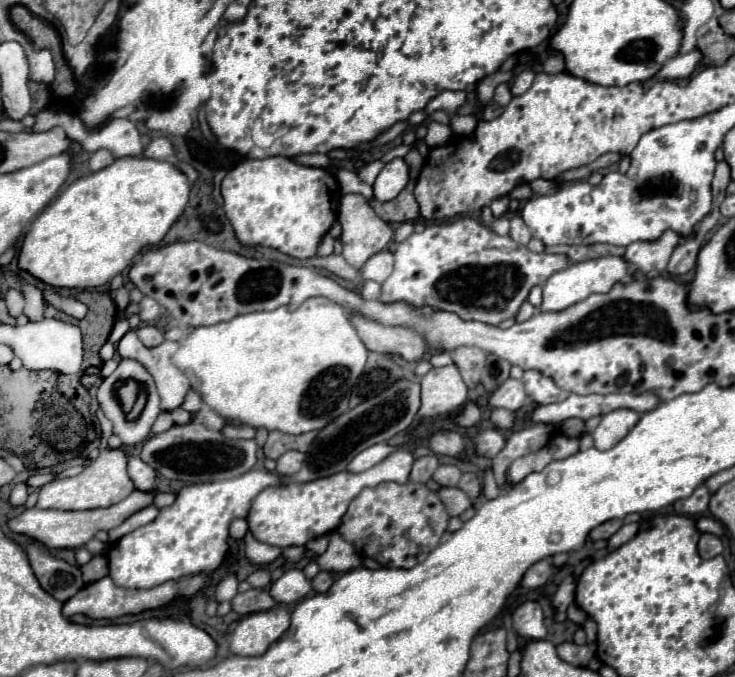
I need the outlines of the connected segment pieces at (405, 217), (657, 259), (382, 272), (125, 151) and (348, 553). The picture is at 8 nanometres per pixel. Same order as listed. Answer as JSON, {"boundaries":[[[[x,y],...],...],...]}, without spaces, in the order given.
{"boundaries":[[[[407,186],[395,200],[389,200],[389,202],[371,200],[369,204],[375,210],[375,214],[385,222],[401,224],[401,222],[417,222],[417,220],[421,220],[419,204],[417,204],[417,200],[413,196],[413,186]]],[[[665,232],[659,240],[655,240],[655,244],[647,244],[647,242],[629,244],[623,258],[627,264],[631,264],[633,270],[663,272],[677,244],[679,244],[679,236],[675,236],[675,232]]],[[[383,250],[383,252],[377,252],[375,256],[371,256],[371,260],[367,260],[367,264],[361,270],[361,278],[383,282],[383,280],[387,280],[387,276],[391,272],[393,272],[393,252]]],[[[113,118],[111,124],[107,124],[105,128],[87,132],[87,152],[95,152],[99,148],[109,150],[113,158],[143,154],[139,130],[125,118]]],[[[333,532],[333,534],[329,534],[329,548],[325,554],[321,554],[317,558],[317,564],[321,570],[341,574],[341,572],[357,568],[361,564],[361,558],[355,552],[355,548],[351,548],[351,544],[347,544],[341,538],[341,534]]]]}

